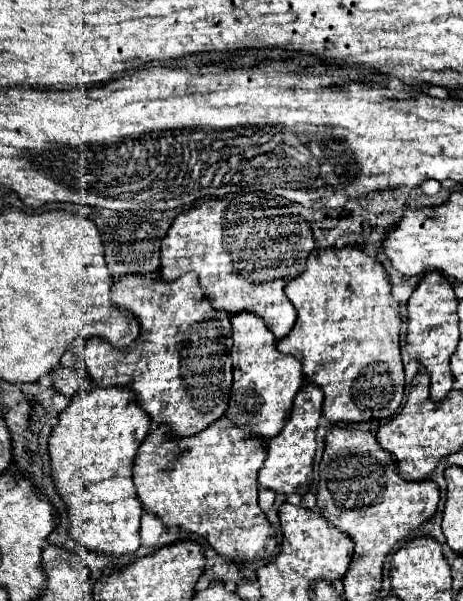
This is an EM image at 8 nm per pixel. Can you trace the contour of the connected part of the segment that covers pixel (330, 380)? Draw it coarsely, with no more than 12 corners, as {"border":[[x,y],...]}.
{"border":[[315,249],[277,349],[333,423],[391,419],[401,315],[379,259]]}

